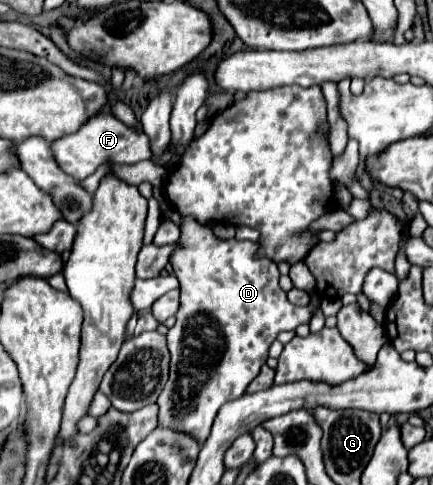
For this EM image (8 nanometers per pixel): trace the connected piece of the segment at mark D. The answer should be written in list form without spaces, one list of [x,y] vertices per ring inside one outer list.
[[[181,220],[181,236],[169,258],[173,274],[181,284],[181,306],[177,312],[177,322],[167,332],[167,348],[171,352],[171,372],[161,396],[159,406],[159,426],[189,432],[199,444],[205,444],[213,420],[219,408],[231,400],[245,394],[251,380],[259,374],[261,366],[267,362],[269,346],[283,330],[295,330],[299,324],[309,322],[311,310],[297,308],[287,300],[287,294],[279,286],[277,264],[267,258],[255,258],[259,244],[239,242],[239,240],[219,240],[211,228],[199,224],[197,220]]]

